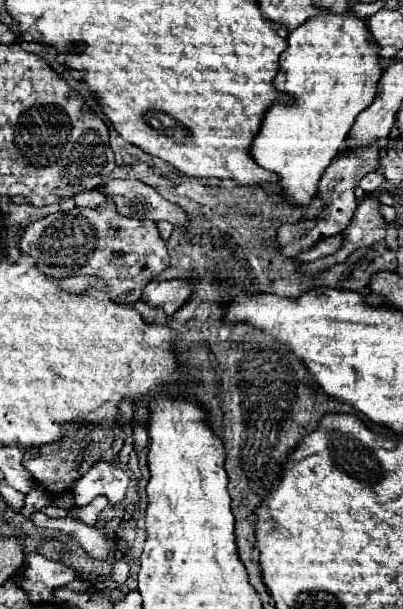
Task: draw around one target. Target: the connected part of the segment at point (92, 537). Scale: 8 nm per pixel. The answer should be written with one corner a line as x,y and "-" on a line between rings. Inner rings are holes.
34,512
32,520
34,520
36,526
54,528
54,530
60,530
60,532
76,538
78,544
92,558
98,558
98,560
104,560
110,550
116,550
116,548
124,550
126,548
126,542
122,542
120,538
116,542
108,542
108,538
106,538
104,532
100,532
98,528
88,526
88,524
84,524
80,520
72,520
72,518
48,518
42,512

